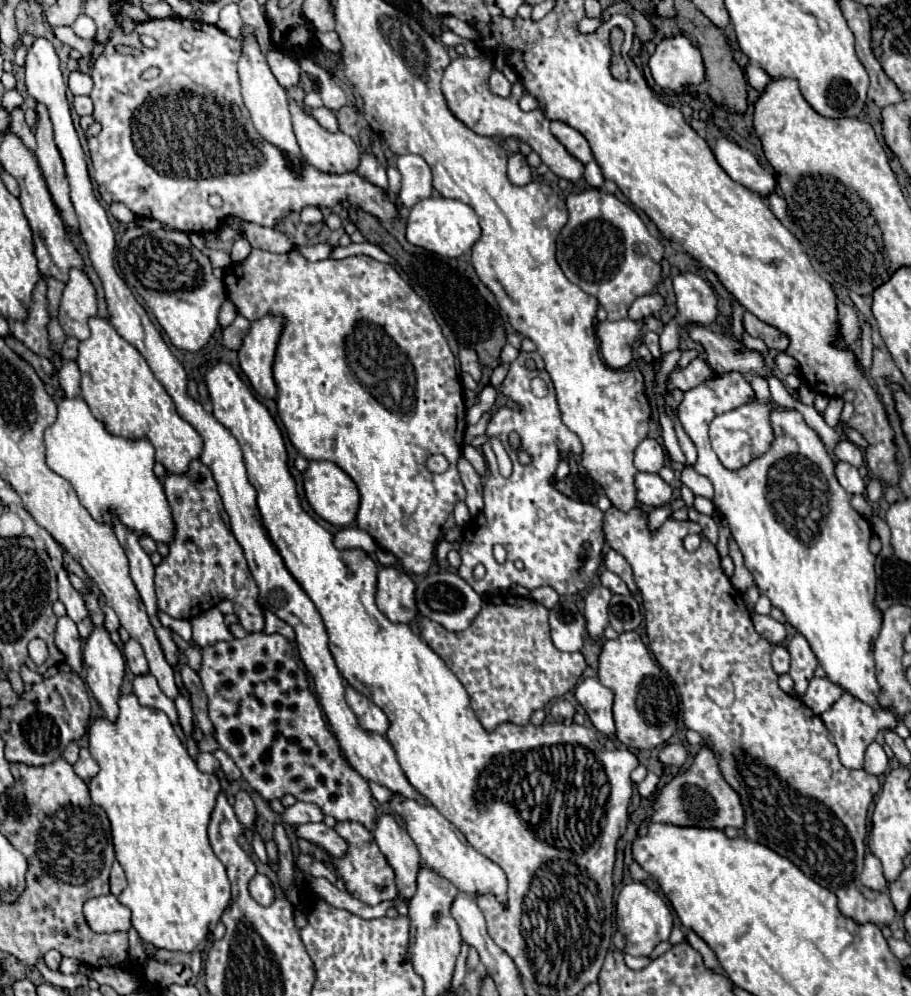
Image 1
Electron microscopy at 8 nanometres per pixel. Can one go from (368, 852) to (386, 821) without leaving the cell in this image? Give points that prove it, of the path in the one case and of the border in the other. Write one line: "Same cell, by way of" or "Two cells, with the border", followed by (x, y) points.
Two cells, with the border (372, 831), (380, 852), (382, 852), (390, 866), (394, 869), (399, 895)

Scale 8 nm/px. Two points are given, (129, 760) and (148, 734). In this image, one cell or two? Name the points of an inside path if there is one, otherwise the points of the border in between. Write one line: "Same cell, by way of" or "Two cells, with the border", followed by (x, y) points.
Same cell, by way of (131, 758)

